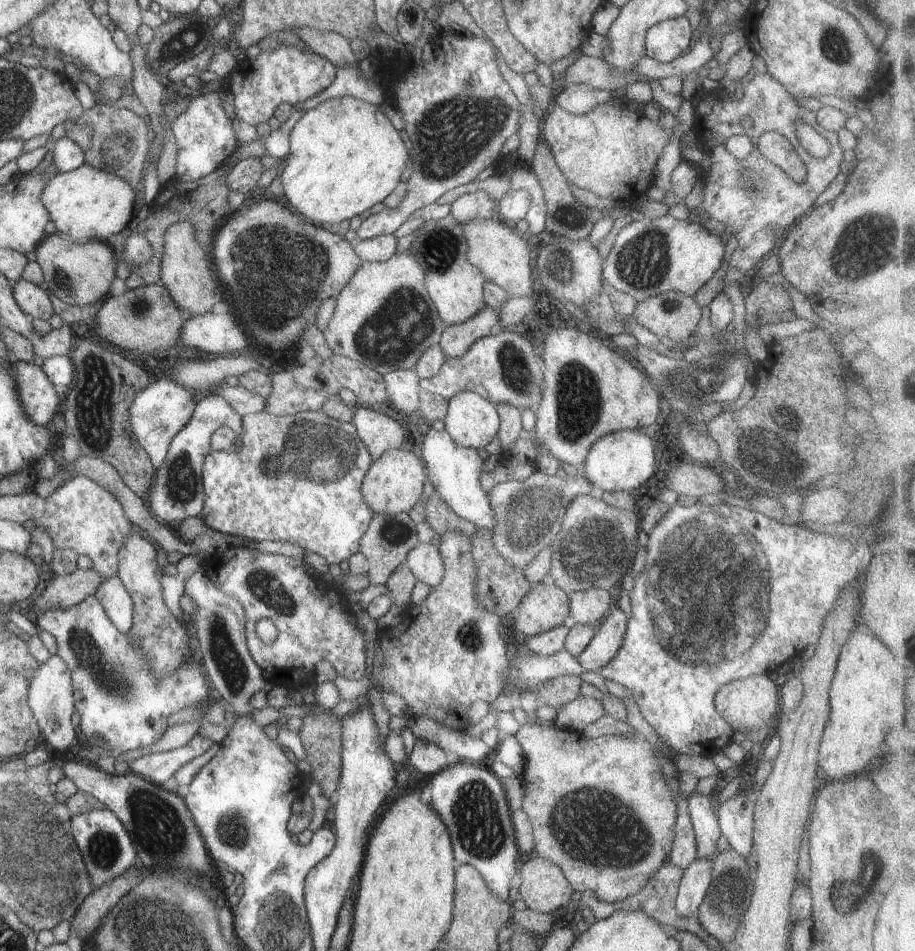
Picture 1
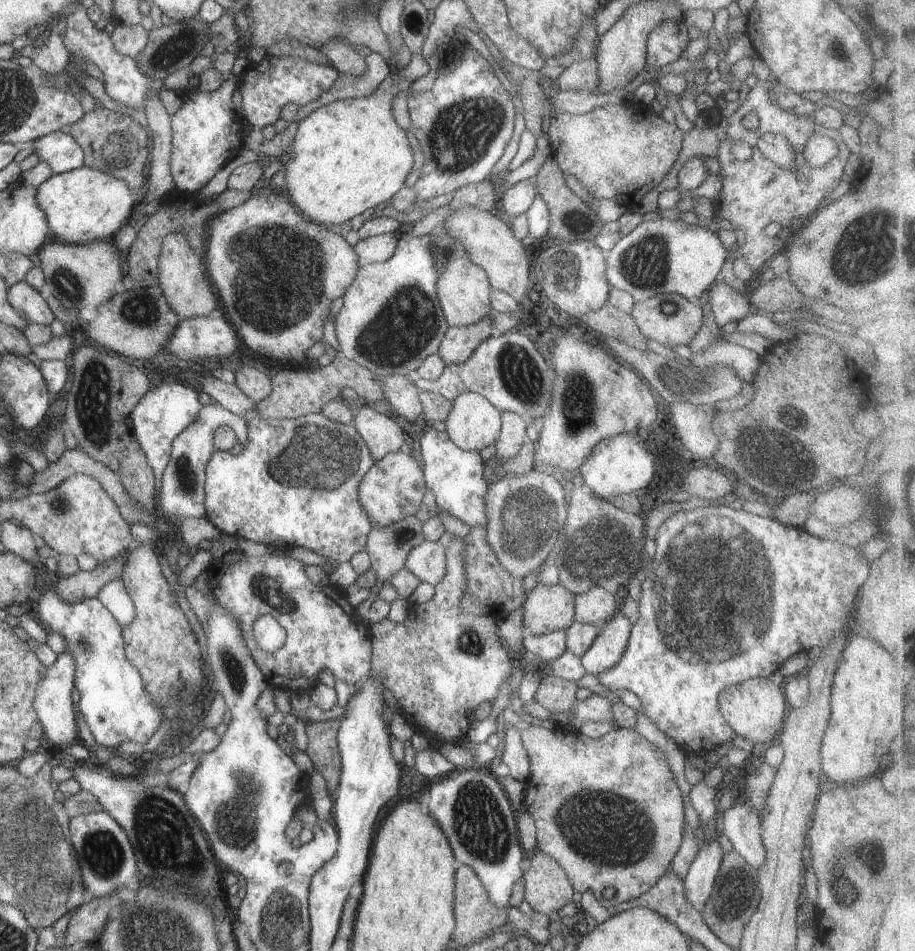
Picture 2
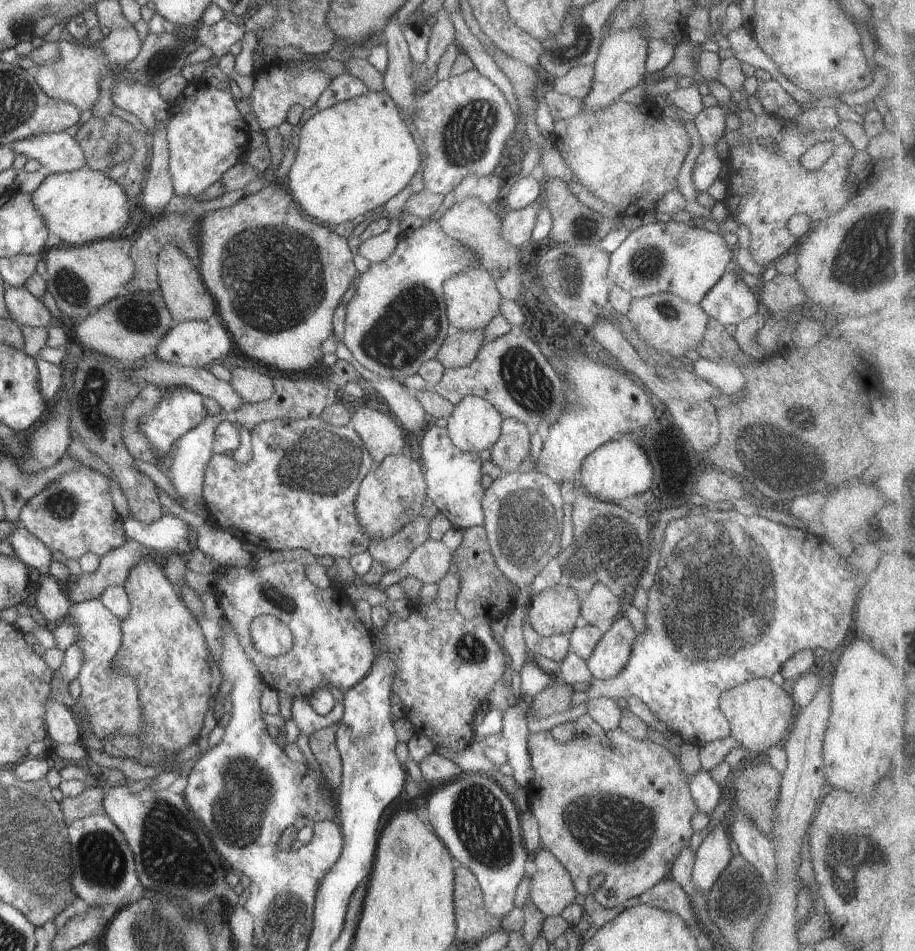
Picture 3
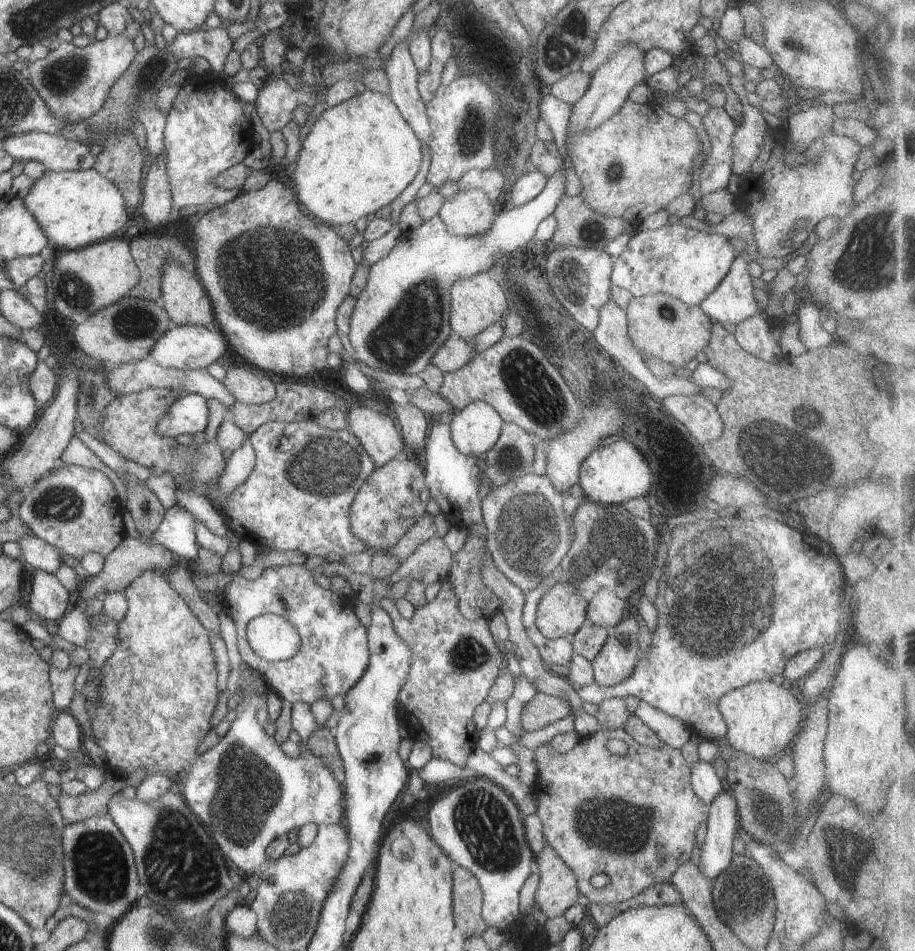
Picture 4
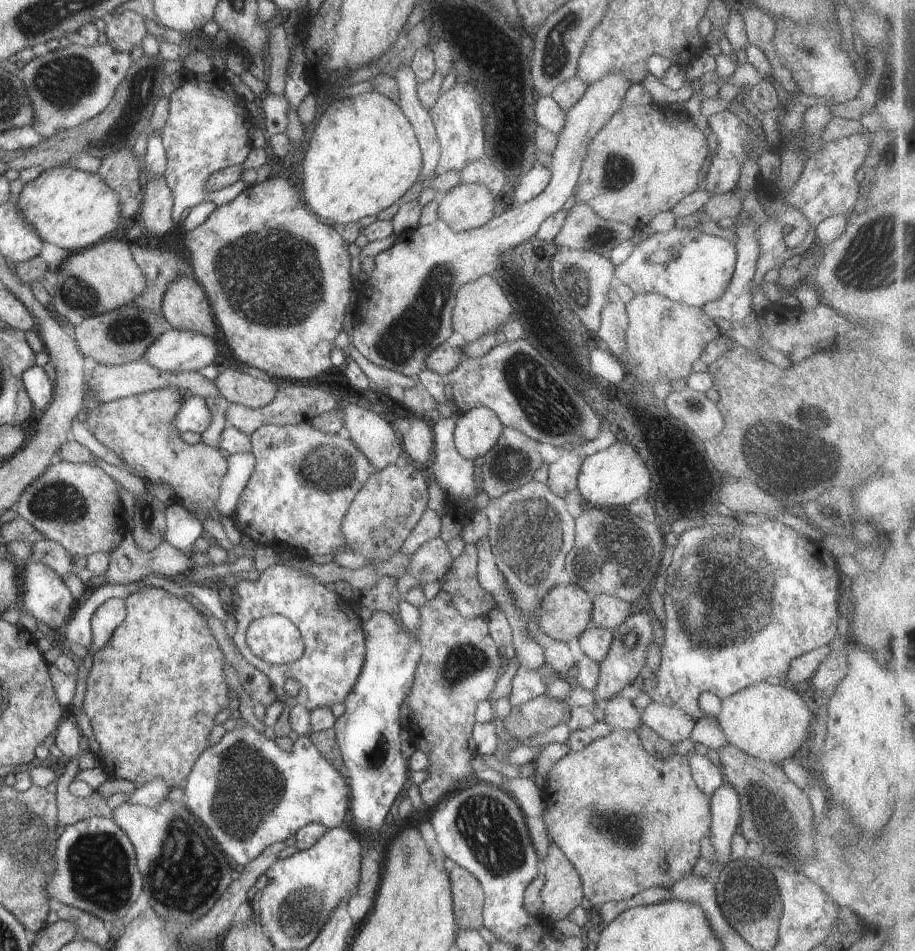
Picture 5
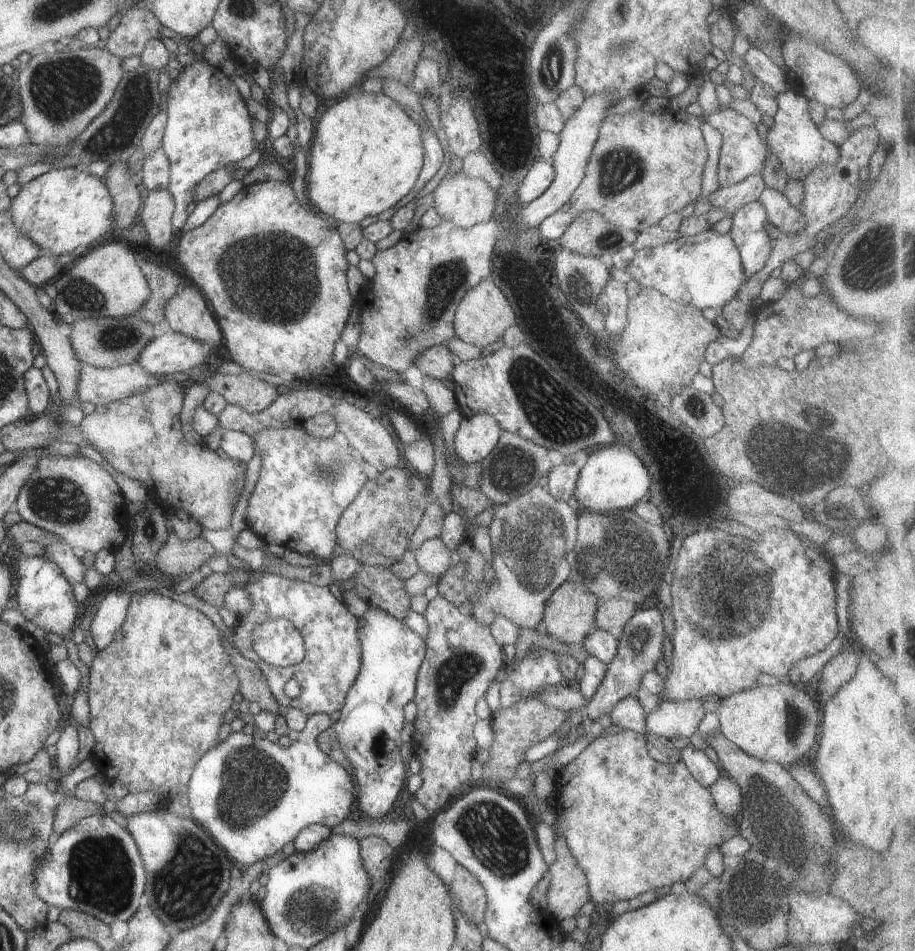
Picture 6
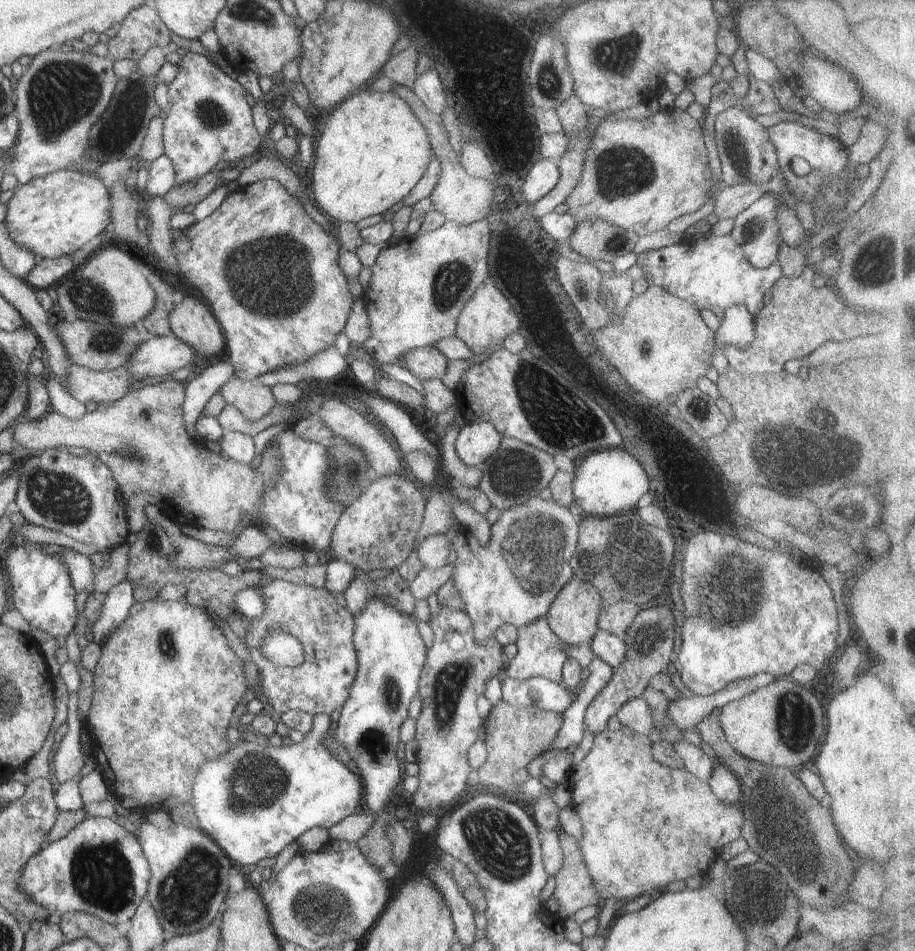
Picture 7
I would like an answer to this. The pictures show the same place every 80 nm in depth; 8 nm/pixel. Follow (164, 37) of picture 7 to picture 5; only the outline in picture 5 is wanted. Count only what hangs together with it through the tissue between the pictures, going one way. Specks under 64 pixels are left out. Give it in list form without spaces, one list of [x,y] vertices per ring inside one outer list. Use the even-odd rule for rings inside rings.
[[[124,11],[118,16],[112,13],[106,18],[105,28],[108,45],[117,51],[131,53],[142,46],[143,38],[148,35],[144,16],[136,11]]]

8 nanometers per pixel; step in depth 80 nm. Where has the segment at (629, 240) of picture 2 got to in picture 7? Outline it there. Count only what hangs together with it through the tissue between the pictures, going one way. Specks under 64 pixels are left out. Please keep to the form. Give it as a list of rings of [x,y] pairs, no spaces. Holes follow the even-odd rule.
[[[711,232],[703,235],[690,235],[679,244],[668,245],[638,254],[638,262],[636,263],[652,276],[652,280],[647,279],[650,285],[665,288],[668,292],[685,300],[688,304],[698,307],[700,310],[706,308],[720,312],[731,306],[741,305],[746,307],[753,317],[765,305],[764,296],[767,294],[768,289],[772,289],[773,284],[785,275],[778,262],[765,269],[752,266],[752,263],[746,258],[742,247],[732,238],[732,235],[717,236]]]

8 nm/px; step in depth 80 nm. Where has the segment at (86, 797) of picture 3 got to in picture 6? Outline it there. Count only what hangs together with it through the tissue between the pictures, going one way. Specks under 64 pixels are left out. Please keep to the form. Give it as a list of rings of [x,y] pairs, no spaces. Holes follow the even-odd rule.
[[[65,793],[62,794],[58,815],[56,815],[55,831],[58,836],[64,834],[69,828],[76,826],[83,818],[102,814],[106,815],[100,805],[86,802],[80,799],[68,799]]]

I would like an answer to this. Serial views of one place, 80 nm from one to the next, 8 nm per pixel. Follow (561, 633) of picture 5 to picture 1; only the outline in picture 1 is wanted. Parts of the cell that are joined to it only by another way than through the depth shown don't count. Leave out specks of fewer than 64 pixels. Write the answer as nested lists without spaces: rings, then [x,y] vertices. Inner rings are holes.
[[[547,581],[532,586],[528,594],[522,598],[519,609],[511,616],[515,635],[519,639],[522,637],[531,638],[565,624],[569,618],[568,614],[570,614],[567,594],[564,589],[556,588],[555,584]]]

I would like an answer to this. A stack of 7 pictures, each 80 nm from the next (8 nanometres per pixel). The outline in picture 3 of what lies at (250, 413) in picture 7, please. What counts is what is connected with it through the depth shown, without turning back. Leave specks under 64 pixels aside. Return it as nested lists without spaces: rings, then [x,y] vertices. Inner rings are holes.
[[[234,368],[230,370],[232,377],[229,383],[243,398],[244,404],[268,400],[274,394],[272,372],[250,370],[250,368]]]

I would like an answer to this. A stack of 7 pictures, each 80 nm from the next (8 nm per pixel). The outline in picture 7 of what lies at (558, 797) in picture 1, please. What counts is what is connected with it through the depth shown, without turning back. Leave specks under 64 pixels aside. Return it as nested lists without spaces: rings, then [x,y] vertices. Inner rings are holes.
[[[608,728],[594,737],[593,747],[586,758],[578,764],[571,766],[567,780],[570,782],[572,792],[572,809],[580,816],[581,823],[584,824],[584,837],[579,840],[580,850],[582,851],[588,872],[593,878],[595,887],[602,895],[603,900],[617,898],[625,907],[630,900],[639,897],[644,893],[653,893],[654,890],[663,891],[666,885],[674,881],[685,881],[688,877],[696,875],[704,876],[708,871],[708,866],[719,856],[721,848],[726,844],[735,841],[741,836],[741,830],[745,823],[745,816],[742,809],[742,802],[724,804],[709,787],[707,782],[693,776],[685,768],[682,770],[671,769],[660,764],[653,755],[653,744],[649,737],[636,734],[627,736],[622,731],[610,731]]]

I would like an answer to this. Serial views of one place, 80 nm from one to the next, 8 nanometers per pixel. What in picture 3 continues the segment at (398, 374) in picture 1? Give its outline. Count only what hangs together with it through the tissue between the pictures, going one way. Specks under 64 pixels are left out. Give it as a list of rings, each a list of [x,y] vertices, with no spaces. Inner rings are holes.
[[[335,335],[332,337],[337,341],[337,351],[335,352],[337,358],[348,361],[364,379],[371,383],[376,394],[380,394],[386,400],[388,408],[392,410],[396,422],[402,426],[403,430],[412,432],[412,436],[420,437],[424,428],[427,429],[427,423],[424,421],[426,412],[417,401],[415,392],[402,386],[397,379],[378,377],[372,371],[362,368],[343,342]]]

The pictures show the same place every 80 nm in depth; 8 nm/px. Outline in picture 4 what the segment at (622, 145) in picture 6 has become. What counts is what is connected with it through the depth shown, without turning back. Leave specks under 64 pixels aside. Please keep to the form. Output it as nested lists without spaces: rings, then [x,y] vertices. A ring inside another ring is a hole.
[[[628,100],[622,105],[622,108],[619,108],[617,113],[614,113],[607,121],[602,122],[600,126],[597,126],[595,129],[585,129],[582,133],[578,133],[577,135],[572,135],[568,128],[566,138],[565,144],[566,148],[568,148],[568,152],[564,152],[564,155],[567,156],[569,164],[574,166],[574,172],[576,172],[578,178],[580,178],[580,182],[583,184],[586,203],[593,211],[607,217],[624,219],[633,228],[640,226],[646,216],[650,216],[650,214],[654,214],[654,212],[658,212],[662,210],[662,208],[665,209],[675,198],[688,193],[691,186],[691,174],[694,172],[692,164],[694,164],[694,159],[696,159],[698,154],[702,155],[702,142],[694,127],[692,127],[684,117],[678,118],[666,113],[654,100],[650,100],[642,105]]]

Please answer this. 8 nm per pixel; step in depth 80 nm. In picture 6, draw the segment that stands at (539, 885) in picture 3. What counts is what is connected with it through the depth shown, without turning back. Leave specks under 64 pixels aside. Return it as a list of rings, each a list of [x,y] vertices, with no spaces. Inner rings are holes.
[[[557,835],[555,849],[557,859],[549,866],[551,883],[544,911],[563,921],[565,918],[575,917],[580,908],[592,900],[587,876],[562,835]]]

